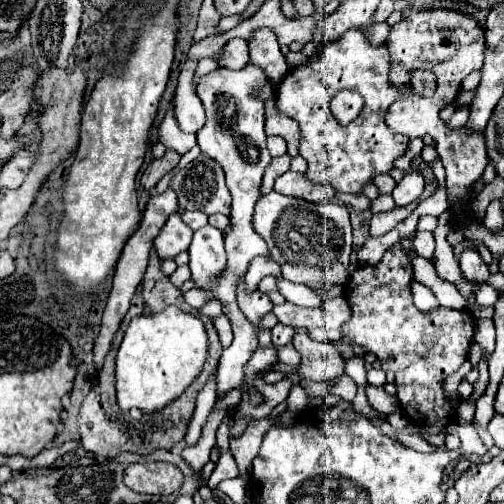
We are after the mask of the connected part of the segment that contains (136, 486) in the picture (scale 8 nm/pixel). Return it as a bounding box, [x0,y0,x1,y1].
[125,462,183,496]

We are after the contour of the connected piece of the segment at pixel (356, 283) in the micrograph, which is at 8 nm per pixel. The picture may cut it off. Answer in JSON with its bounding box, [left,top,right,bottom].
[343,246,473,424]

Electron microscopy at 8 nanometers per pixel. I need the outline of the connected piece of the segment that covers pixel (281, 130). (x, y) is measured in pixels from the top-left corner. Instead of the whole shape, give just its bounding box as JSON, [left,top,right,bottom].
[265,96,300,155]

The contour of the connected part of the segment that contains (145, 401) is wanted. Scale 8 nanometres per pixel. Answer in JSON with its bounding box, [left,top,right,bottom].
[117,306,209,414]

